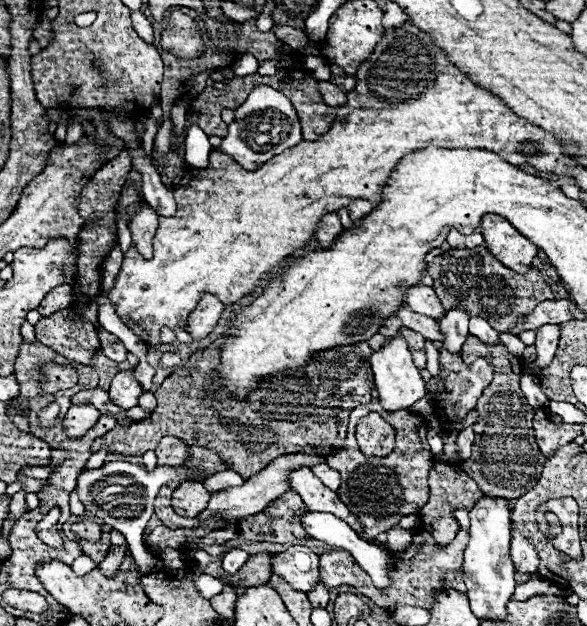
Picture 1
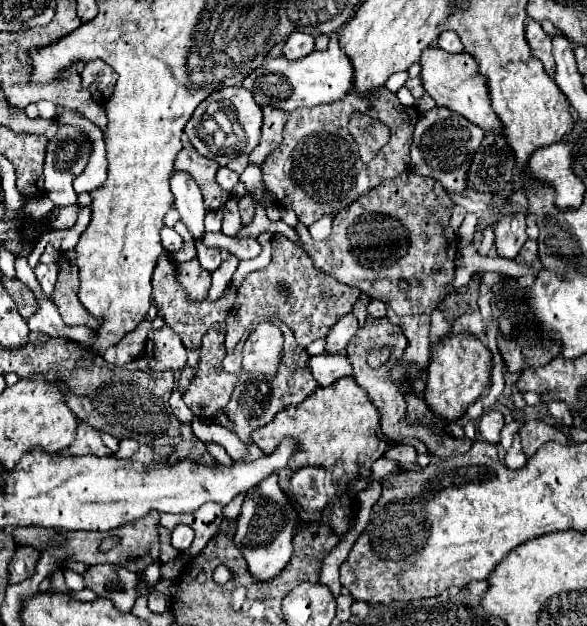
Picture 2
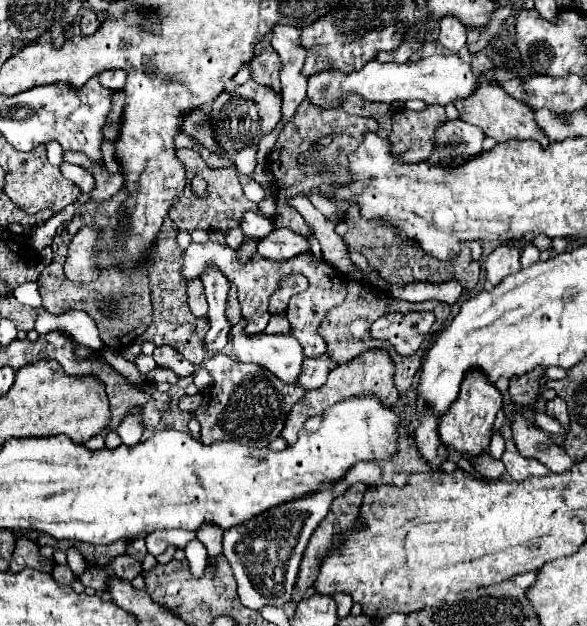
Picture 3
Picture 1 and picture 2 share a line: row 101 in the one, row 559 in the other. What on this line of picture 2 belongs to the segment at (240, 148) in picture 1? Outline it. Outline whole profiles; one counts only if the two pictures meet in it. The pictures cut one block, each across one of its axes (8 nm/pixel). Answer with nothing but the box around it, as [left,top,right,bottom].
[234,476,298,580]

